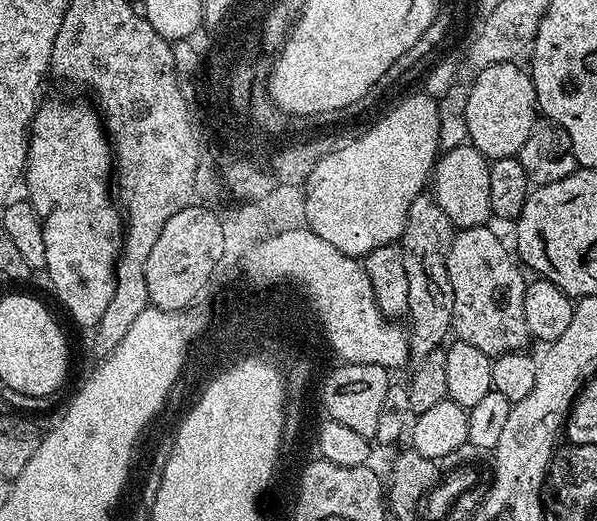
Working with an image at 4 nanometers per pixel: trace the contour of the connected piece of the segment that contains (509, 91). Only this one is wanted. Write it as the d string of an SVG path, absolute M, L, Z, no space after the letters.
M518 62L498 63L482 68L470 84L465 125L468 126L470 146L476 147L488 160L514 159L521 145L529 141L537 122L535 86L530 74L519 68Z

